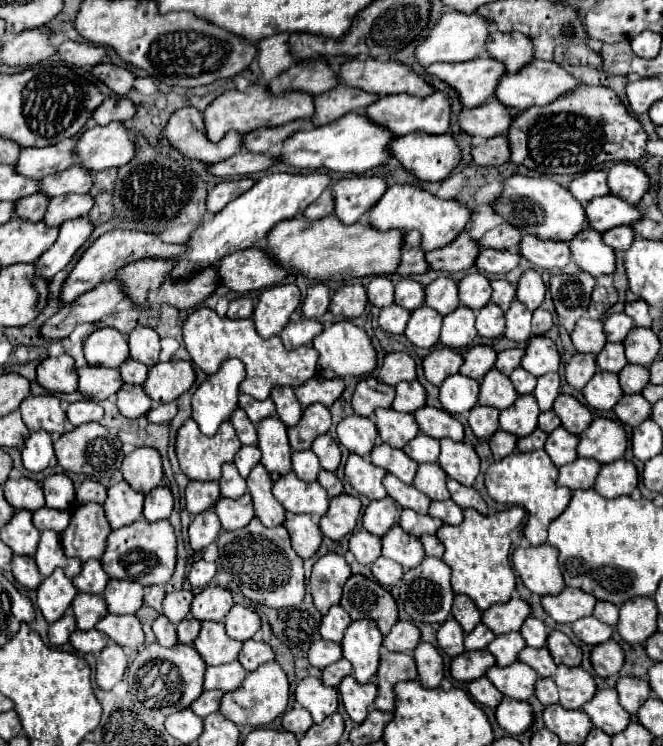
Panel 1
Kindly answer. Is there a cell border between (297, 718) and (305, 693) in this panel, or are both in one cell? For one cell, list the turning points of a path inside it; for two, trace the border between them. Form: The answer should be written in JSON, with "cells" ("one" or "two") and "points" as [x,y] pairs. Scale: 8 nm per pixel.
{"cells":"two","points":[[297,705],[300,707],[305,707],[311,713],[314,723]]}

